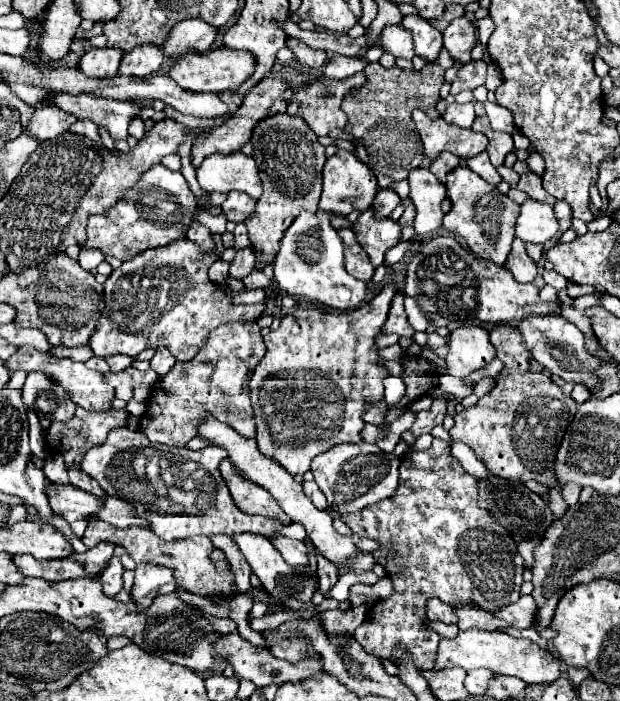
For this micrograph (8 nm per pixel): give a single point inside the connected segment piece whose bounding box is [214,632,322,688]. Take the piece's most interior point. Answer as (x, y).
(255, 664)

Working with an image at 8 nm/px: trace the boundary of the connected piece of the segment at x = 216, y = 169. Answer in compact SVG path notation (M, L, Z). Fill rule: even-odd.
M212 154L196 170L198 184L204 192L230 192L238 190L258 200L262 184L258 178L258 166L252 156L236 154Z

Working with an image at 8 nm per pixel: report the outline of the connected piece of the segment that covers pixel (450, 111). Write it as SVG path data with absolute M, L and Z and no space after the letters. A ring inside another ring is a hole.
M452 102L448 104L446 112L442 114L442 118L448 122L448 124L456 124L460 128L470 128L472 122L474 122L474 104L458 104L458 102Z

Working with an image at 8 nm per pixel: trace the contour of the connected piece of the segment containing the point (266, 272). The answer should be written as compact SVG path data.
M266 266L264 270L252 270L252 274L248 278L244 278L244 286L250 290L250 288L270 288L272 286L272 280L274 280L274 270L272 266Z

